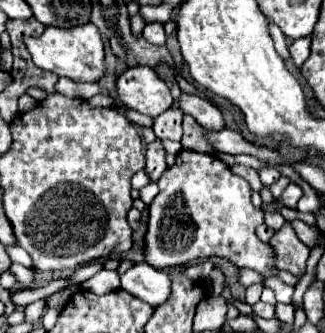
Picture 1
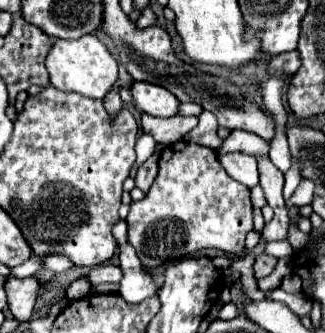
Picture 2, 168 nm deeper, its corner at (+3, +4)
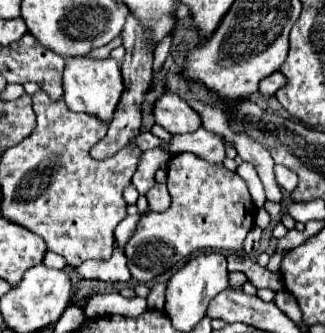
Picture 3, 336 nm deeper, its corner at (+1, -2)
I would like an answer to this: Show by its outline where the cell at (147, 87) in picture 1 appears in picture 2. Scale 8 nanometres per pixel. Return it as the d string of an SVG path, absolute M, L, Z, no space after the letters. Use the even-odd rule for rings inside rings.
M132 82L130 94L134 98L134 106L146 114L158 116L158 118L168 118L176 114L178 100L172 96L172 92L160 88L158 84L148 84L148 82Z

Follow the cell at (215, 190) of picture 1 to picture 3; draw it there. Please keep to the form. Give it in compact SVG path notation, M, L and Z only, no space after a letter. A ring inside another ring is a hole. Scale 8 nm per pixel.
M188 152L176 154L170 158L170 164L168 164L168 188L172 196L172 206L166 212L144 214L138 224L138 230L134 232L134 236L128 240L124 248L124 254L128 258L128 270L132 278L138 282L150 282L158 274L164 274L164 270L172 268L172 264L188 258L196 250L236 252L242 248L246 234L254 226L256 206L250 200L246 182L236 172L226 170L224 164L210 164Z

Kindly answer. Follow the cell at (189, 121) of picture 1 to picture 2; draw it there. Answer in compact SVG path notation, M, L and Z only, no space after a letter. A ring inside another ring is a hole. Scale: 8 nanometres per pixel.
M150 114L140 116L142 132L150 134L156 142L172 144L180 138L184 138L192 128L196 128L198 118L196 116L172 116L172 118L154 118Z

